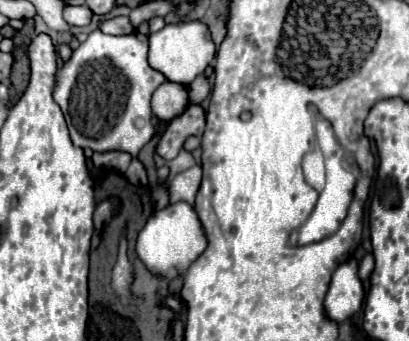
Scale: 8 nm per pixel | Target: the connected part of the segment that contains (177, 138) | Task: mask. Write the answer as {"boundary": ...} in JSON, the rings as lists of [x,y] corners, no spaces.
{"boundary":[[[188,105],[182,115],[178,115],[176,119],[170,121],[166,133],[162,135],[162,139],[156,147],[156,153],[160,157],[164,157],[166,161],[174,159],[180,153],[186,137],[190,137],[190,135],[202,137],[204,125],[206,125],[204,109],[200,105]]]}

